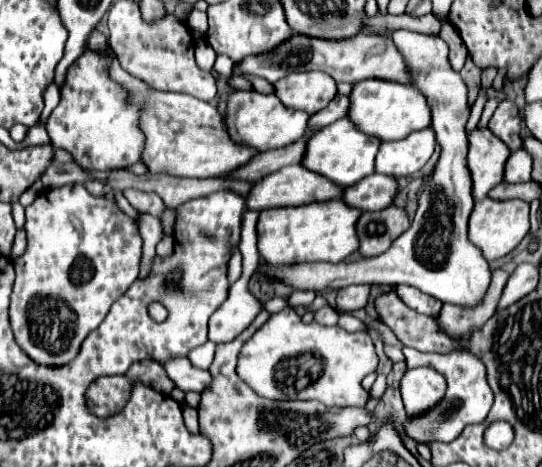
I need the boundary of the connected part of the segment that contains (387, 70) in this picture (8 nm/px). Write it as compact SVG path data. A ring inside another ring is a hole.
M294 34L288 42L284 42L276 50L260 56L248 56L240 64L236 64L234 76L254 74L254 76L266 78L268 82L276 82L290 72L304 72L304 70L322 70L322 72L328 72L336 82L348 82L348 84L356 84L366 78L382 78L382 80L394 80L404 84L410 82L410 74L394 42L384 36L364 36L364 34L358 34L348 40L338 40L338 42Z

